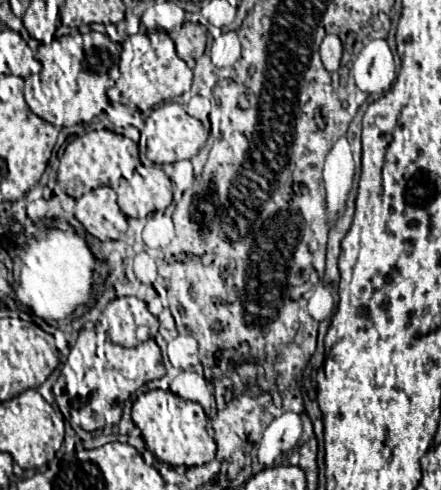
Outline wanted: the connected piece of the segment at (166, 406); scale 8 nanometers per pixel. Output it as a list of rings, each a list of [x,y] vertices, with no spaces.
[[[154,389],[136,397],[132,405],[132,421],[142,431],[146,447],[156,455],[158,461],[168,465],[196,467],[210,463],[216,455],[216,443],[206,433],[206,413],[194,401],[184,401],[178,395],[162,389]]]

